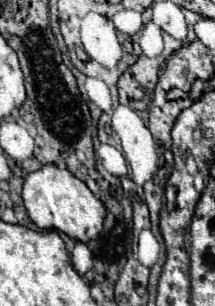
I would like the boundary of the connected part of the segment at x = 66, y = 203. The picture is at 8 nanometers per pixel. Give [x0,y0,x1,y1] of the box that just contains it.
[23,164,107,242]

